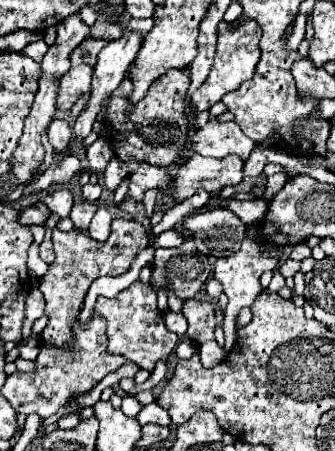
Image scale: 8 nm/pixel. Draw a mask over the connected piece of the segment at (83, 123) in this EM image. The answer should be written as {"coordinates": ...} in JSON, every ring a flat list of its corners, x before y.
{"coordinates":[[126,30,126,34,118,40,112,40,100,54,98,54,98,62,96,62,96,68,94,68,94,76,92,76,92,92,90,92,90,98,86,102,86,108,80,112,80,116,76,118,76,124,74,124,74,140,76,142,82,142,90,132,92,132,92,124,96,120,96,116,100,114,104,102,108,100,108,96,118,88,118,84,122,82,122,78,126,76,128,72,128,66,134,62,138,50,142,46,142,36,136,32,136,30]]}

